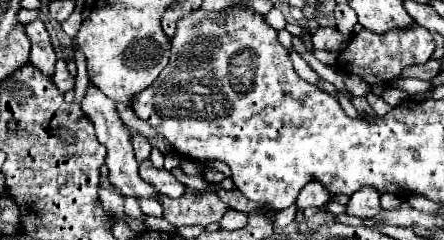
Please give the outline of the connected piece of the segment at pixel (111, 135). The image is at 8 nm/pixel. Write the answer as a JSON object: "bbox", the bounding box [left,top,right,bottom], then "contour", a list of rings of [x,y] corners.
{"bbox":[81,86,161,200],"contour":[[[87,86],[87,94],[81,102],[81,108],[85,110],[85,116],[93,122],[95,132],[99,142],[107,148],[107,168],[109,168],[109,180],[115,186],[115,190],[123,196],[135,196],[135,198],[155,198],[159,200],[161,196],[153,190],[153,186],[149,186],[149,182],[143,182],[141,176],[137,174],[137,160],[133,156],[133,144],[131,144],[131,136],[125,128],[125,124],[121,122],[117,110],[115,110],[115,102],[111,98],[107,98],[101,90],[97,90],[95,86]]]}

